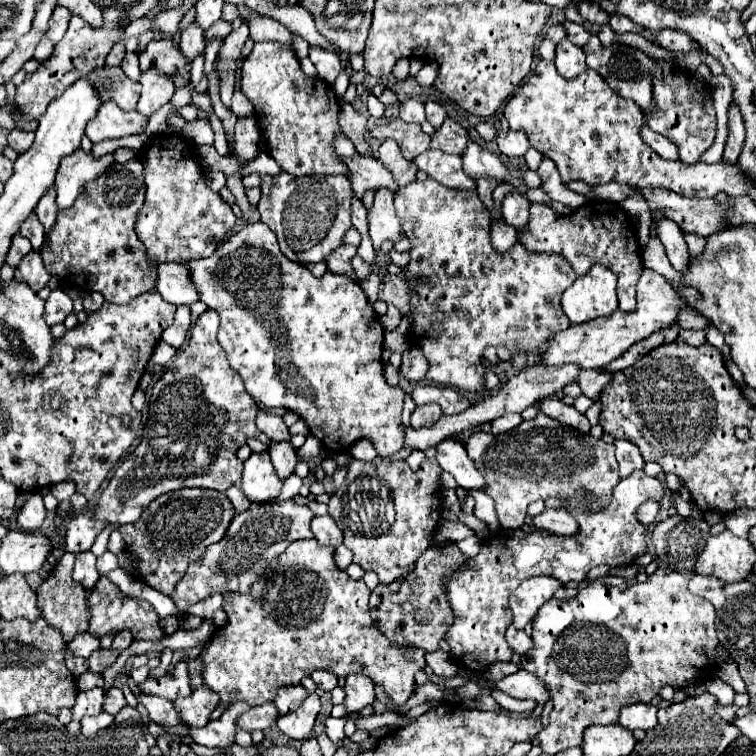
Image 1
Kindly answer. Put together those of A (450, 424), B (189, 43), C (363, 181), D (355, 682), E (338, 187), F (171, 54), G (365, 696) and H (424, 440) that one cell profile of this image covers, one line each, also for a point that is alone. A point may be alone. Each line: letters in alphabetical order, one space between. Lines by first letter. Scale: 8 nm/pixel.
A H
B
C
D G
E
F

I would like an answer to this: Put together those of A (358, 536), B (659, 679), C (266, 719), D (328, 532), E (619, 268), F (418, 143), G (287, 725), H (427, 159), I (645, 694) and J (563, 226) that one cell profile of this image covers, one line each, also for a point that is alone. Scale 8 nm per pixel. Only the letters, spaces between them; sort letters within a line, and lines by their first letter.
A
B I
C
D
E J
F
G
H

